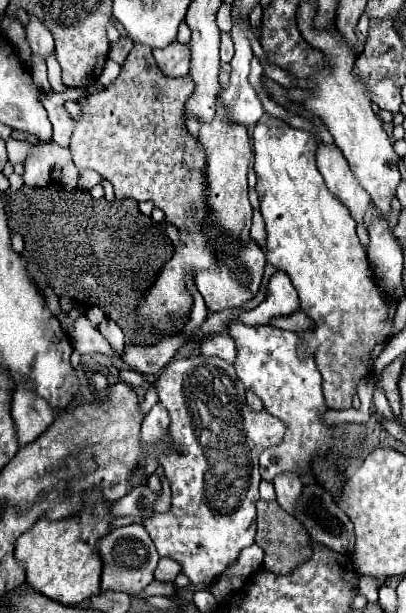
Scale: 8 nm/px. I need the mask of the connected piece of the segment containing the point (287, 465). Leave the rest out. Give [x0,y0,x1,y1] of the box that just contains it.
[231,324,335,482]

